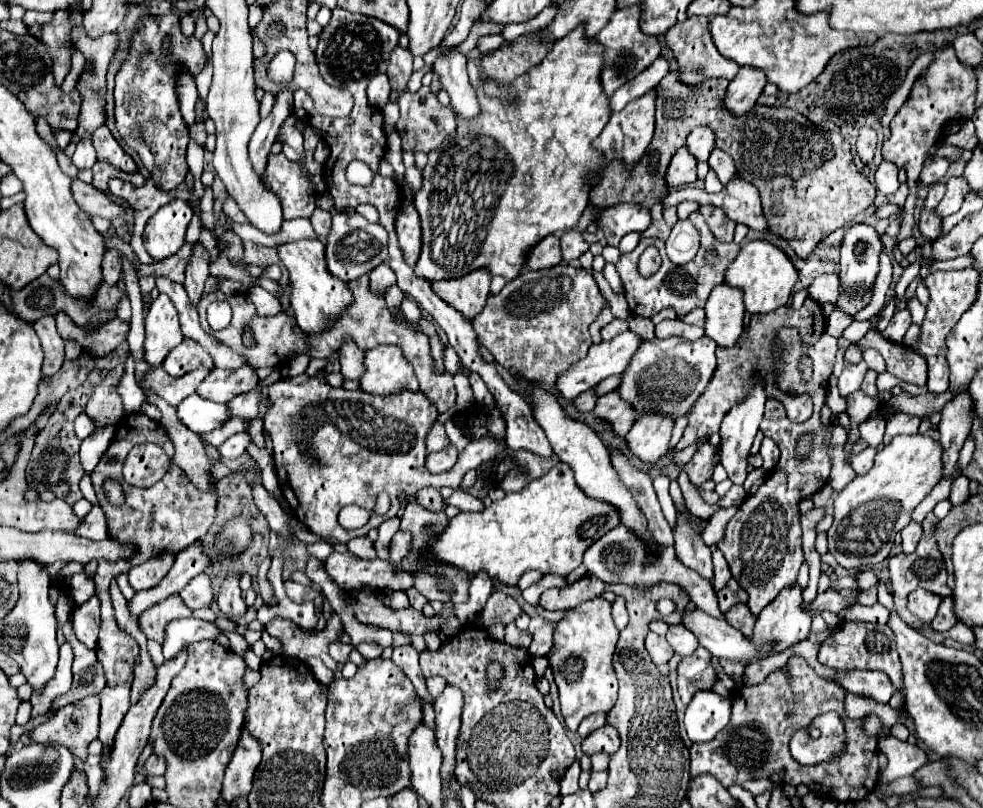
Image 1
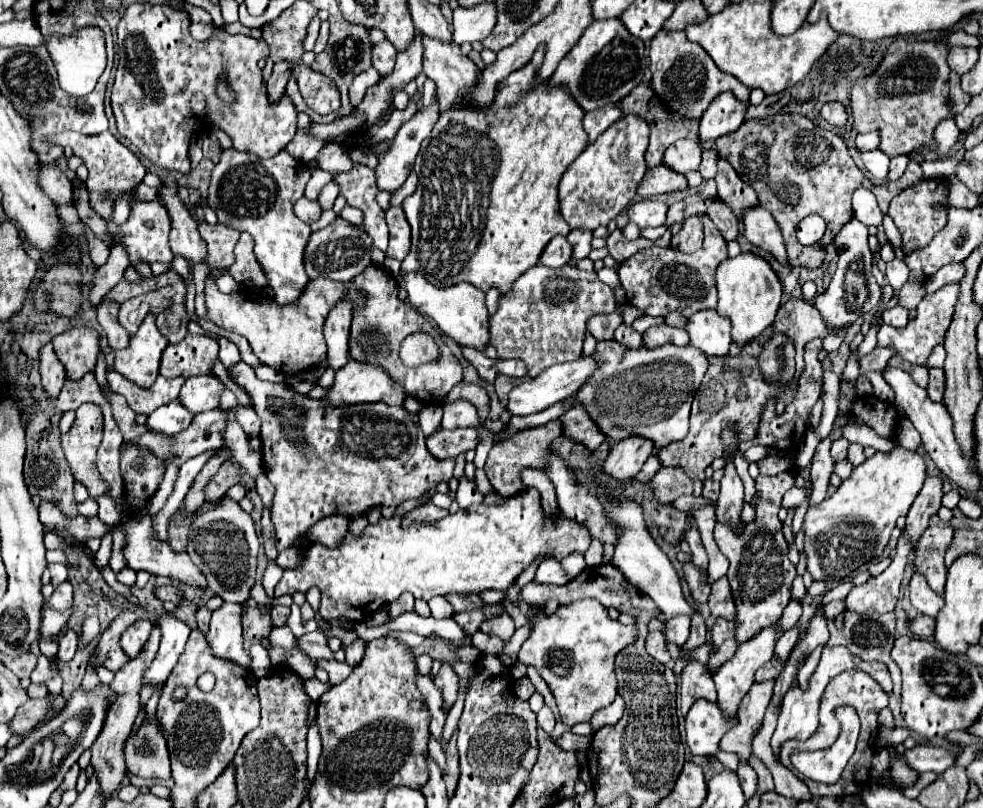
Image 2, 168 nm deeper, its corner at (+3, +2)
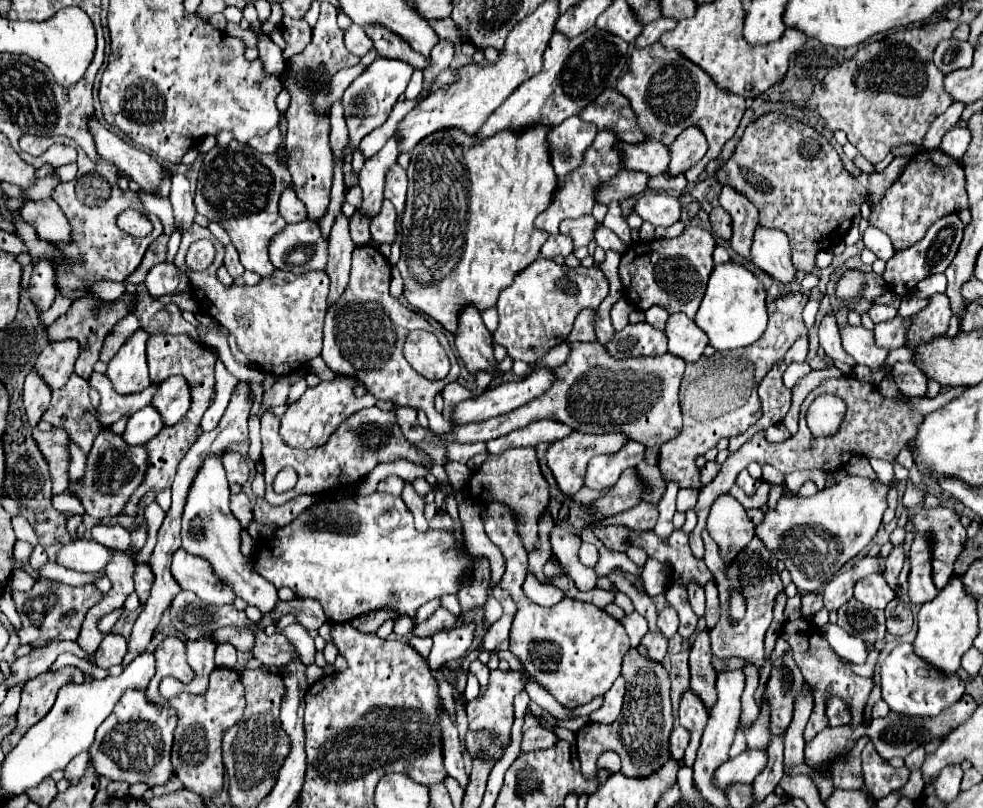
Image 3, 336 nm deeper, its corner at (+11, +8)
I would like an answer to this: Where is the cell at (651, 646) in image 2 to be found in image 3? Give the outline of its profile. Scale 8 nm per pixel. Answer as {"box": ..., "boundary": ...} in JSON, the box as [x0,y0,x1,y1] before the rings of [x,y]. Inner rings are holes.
{"box":[640,632,668,662],"boundary":[[[646,632],[646,636],[640,642],[646,650],[648,650],[648,658],[662,662],[662,658],[666,656],[666,646],[668,646],[668,638],[664,638],[664,634],[652,634]]]}

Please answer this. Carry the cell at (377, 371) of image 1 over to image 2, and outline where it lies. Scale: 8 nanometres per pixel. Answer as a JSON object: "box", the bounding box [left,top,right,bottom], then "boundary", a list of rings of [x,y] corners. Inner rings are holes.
{"box":[322,360,406,406],"boundary":[[[350,360],[342,366],[328,394],[322,398],[324,406],[344,406],[344,404],[364,404],[364,402],[384,402],[384,404],[402,404],[406,398],[400,386],[392,384],[392,378],[372,364],[360,364]]]}

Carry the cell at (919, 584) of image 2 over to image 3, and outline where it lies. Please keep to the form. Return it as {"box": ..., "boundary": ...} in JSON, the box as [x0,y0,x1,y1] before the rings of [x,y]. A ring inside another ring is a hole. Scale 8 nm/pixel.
{"box":[908,536,938,604],"boundary":[[[914,536],[912,548],[908,552],[910,560],[910,576],[908,576],[908,596],[912,604],[932,602],[938,594],[938,588],[932,582],[932,566],[930,566],[930,546],[928,538]]]}

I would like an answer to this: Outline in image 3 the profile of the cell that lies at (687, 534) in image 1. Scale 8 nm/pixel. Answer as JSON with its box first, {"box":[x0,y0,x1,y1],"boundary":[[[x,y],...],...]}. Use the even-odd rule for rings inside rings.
{"box":[680,690,708,766],"boundary":[[[686,690],[680,700],[680,724],[686,726],[688,730],[692,730],[692,742],[688,744],[688,750],[684,756],[686,766],[694,764],[696,746],[700,742],[700,730],[704,730],[706,720],[708,720],[708,710],[706,710],[704,702],[700,700],[698,694],[694,694],[692,690]]]}

